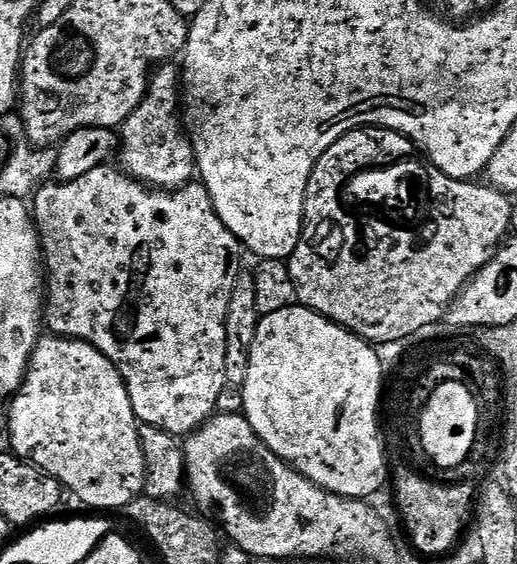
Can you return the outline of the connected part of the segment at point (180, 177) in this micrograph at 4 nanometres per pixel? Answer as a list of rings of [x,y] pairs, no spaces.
[[[172,62],[159,65],[151,73],[148,93],[118,132],[118,160],[123,171],[133,180],[161,190],[182,188],[193,183],[197,175],[196,155],[182,119],[182,72],[174,65]]]

